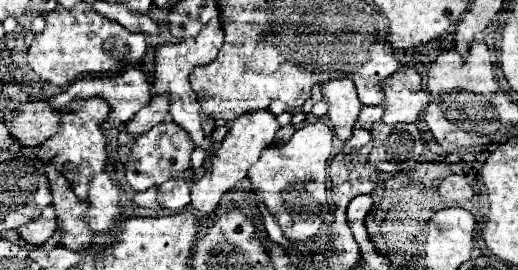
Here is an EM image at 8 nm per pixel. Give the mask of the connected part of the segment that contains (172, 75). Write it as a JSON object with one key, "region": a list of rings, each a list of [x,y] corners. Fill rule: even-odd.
{"region":[[[213,18],[209,26],[205,26],[195,38],[171,44],[171,42],[163,42],[155,46],[155,76],[153,76],[153,92],[155,94],[167,94],[169,96],[169,114],[171,118],[189,132],[191,140],[195,142],[195,146],[199,148],[211,148],[211,138],[203,134],[201,130],[201,112],[199,112],[199,102],[195,98],[195,92],[191,90],[189,84],[189,74],[193,72],[195,66],[207,64],[211,62],[219,48],[223,44],[223,30],[219,24],[219,18]]]}

